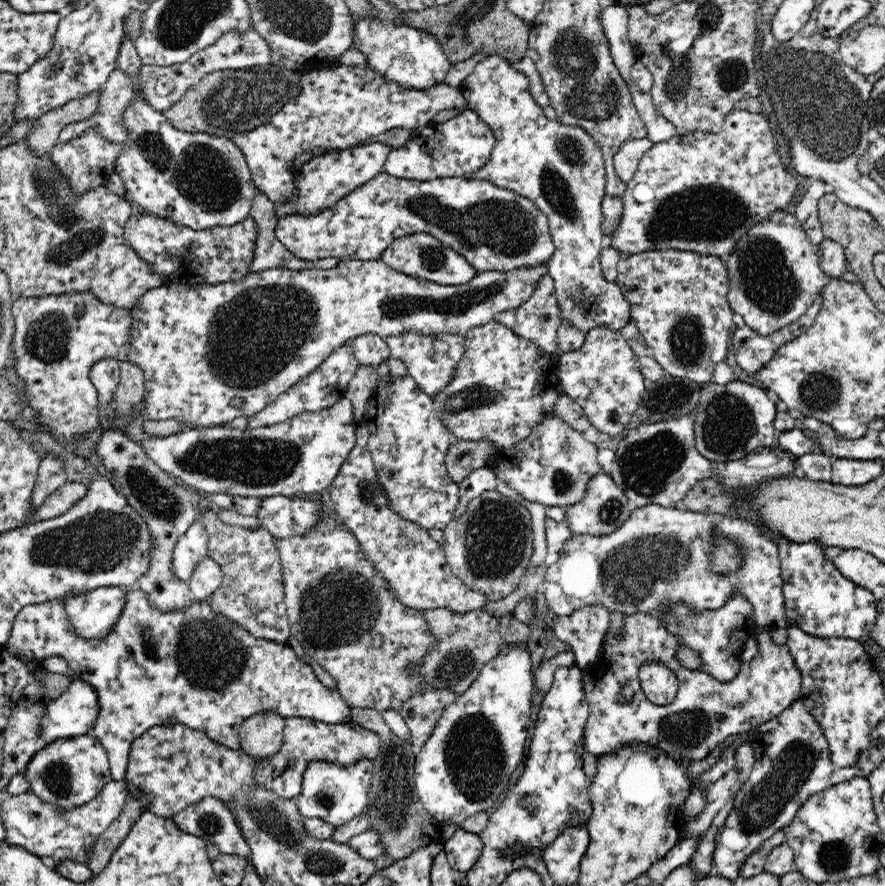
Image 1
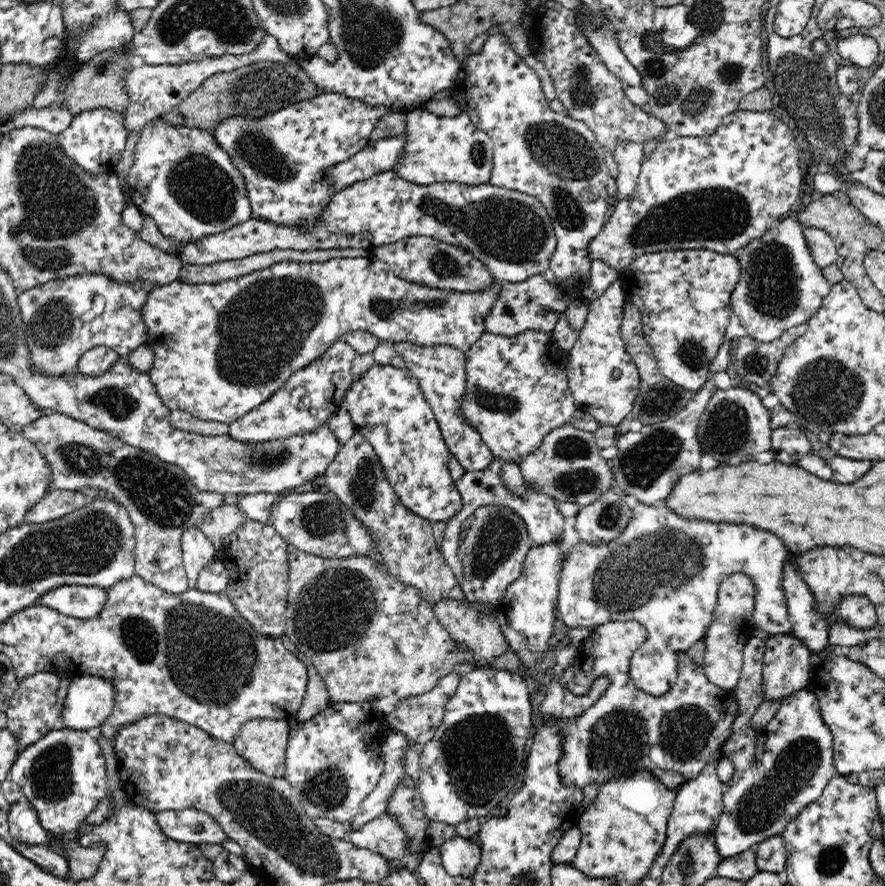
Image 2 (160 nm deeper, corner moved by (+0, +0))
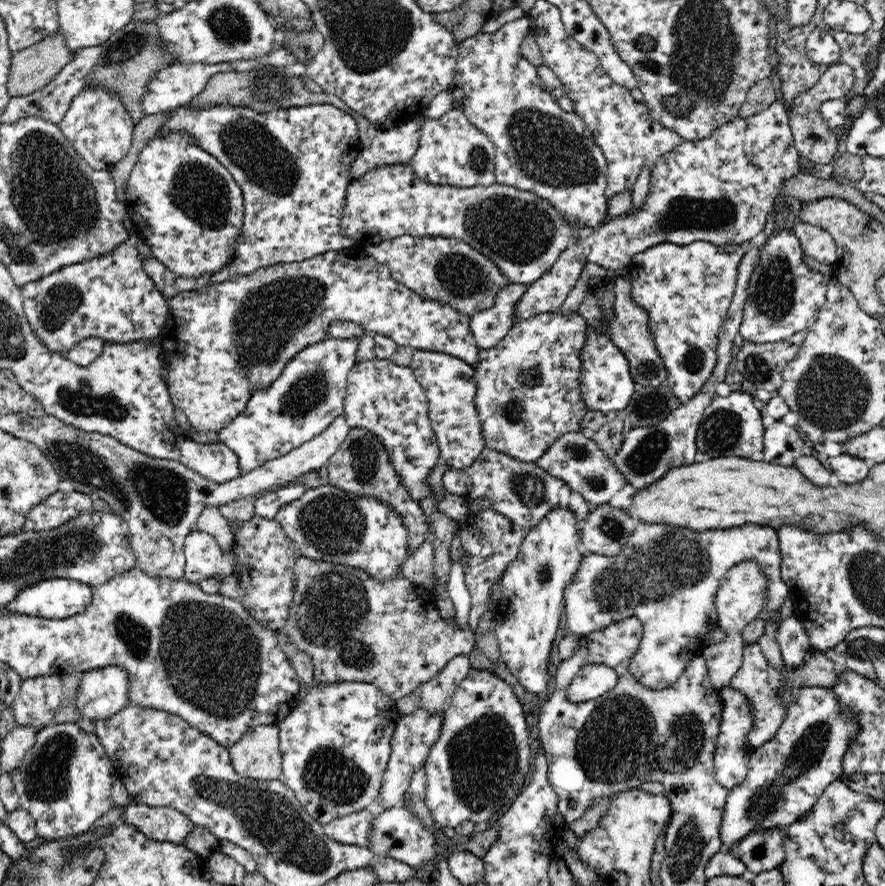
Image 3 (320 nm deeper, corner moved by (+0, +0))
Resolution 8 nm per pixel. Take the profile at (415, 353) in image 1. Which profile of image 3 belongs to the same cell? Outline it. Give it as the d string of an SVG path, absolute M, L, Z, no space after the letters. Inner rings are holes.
M418 349L413 350L409 367L424 389L440 458L454 468L466 468L470 462L474 462L482 454L485 448L475 399L477 393L475 369L453 356Z

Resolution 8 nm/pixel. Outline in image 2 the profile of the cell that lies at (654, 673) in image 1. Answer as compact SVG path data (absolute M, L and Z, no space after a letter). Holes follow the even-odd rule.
M638 504L632 520L616 540L593 545L578 543L567 552L561 569L556 608L562 622L570 630L594 630L608 622L634 620L644 626L647 637L634 651L629 673L634 684L652 696L662 696L674 686L679 669L678 653L686 653L697 640L703 640L711 630L712 613L720 583L734 574L744 572L755 586L753 627L771 635L790 633L791 623L787 607L783 572L791 553L778 536L746 524L712 524L702 520L686 520L660 504Z

